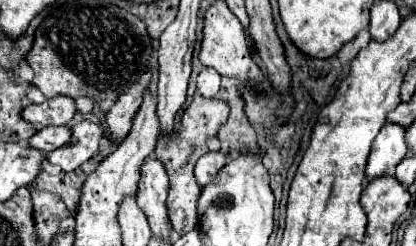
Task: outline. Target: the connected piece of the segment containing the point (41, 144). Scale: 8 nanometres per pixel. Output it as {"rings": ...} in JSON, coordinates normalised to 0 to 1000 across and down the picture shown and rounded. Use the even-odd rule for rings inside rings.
{"rings":[[[113,512],[89,528],[79,561],[70,561],[70,593],[89,602],[103,626],[137,610],[156,577],[166,577],[166,512]]]}

